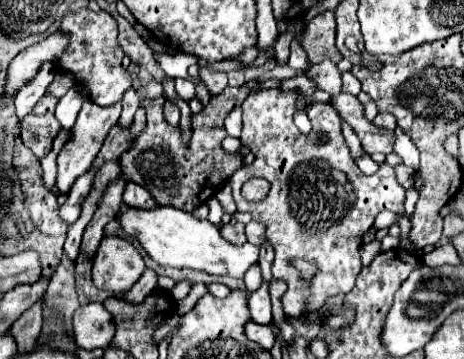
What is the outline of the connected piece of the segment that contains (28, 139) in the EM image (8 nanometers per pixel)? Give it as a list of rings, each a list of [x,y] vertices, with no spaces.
[[[53,95],[41,97],[33,111],[21,121],[21,139],[37,159],[43,159],[51,151],[53,139],[61,131],[61,125],[55,119],[57,101],[59,99]]]

